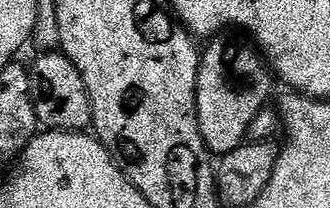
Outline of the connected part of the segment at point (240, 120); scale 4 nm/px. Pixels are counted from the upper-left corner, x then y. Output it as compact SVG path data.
M216 36L206 43L205 49L202 51L201 57L199 59L199 75L197 76L197 88L195 89L195 103L197 104L197 124L201 128L201 136L205 140L208 151L212 155L222 156L233 152L238 148L238 146L244 145L248 141L247 133L249 132L249 126L253 124L253 120L256 119L258 114L260 114L263 109L268 105L267 102L271 98L271 78L273 82L273 74L269 69L268 63L264 61L262 57L257 53L256 47L254 45L248 44L246 46L243 42L226 42L226 37Z

